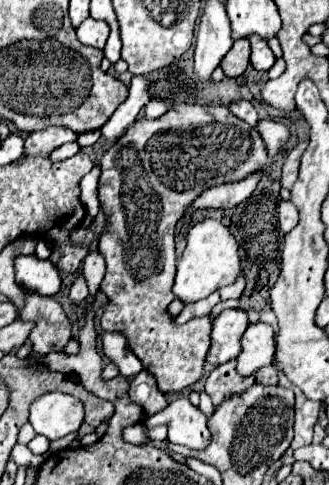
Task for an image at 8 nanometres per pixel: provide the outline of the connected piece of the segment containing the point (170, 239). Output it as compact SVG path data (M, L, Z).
M176 104L164 116L156 120L136 120L122 140L116 140L100 158L100 182L98 198L106 214L106 226L98 240L98 250L106 260L106 274L100 290L108 296L100 326L104 332L122 332L128 338L130 350L140 358L144 370L154 374L158 390L182 392L202 376L206 352L210 348L212 318L192 318L178 326L168 312L168 304L174 300L172 284L176 274L174 254L174 230L184 210L210 186L234 182L250 176L252 172L264 172L268 168L268 154L258 128L236 118L226 106L200 106L200 104Z

